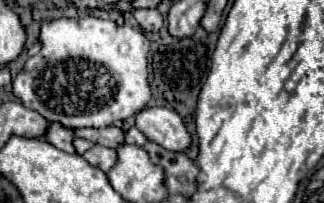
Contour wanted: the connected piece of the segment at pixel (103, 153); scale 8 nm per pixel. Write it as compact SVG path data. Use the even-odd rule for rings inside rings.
M93 146L91 150L87 150L87 152L83 154L83 158L85 158L89 164L101 168L103 172L111 170L111 166L115 166L115 162L117 162L115 150L113 150L113 148L105 148L105 146Z

